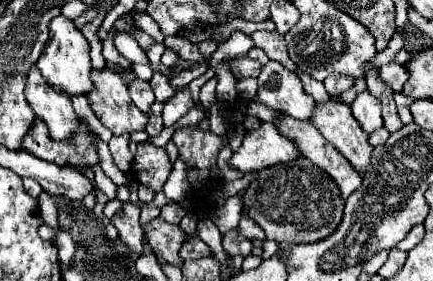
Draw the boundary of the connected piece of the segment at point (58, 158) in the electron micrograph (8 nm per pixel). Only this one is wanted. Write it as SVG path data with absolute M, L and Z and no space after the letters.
M35 119L35 127L25 135L23 139L23 151L33 153L39 159L57 163L57 165L75 165L79 169L87 167L87 165L95 165L97 153L95 147L89 139L89 129L85 125L77 127L77 135L71 143L63 143L63 141L53 141L45 129L45 123Z

